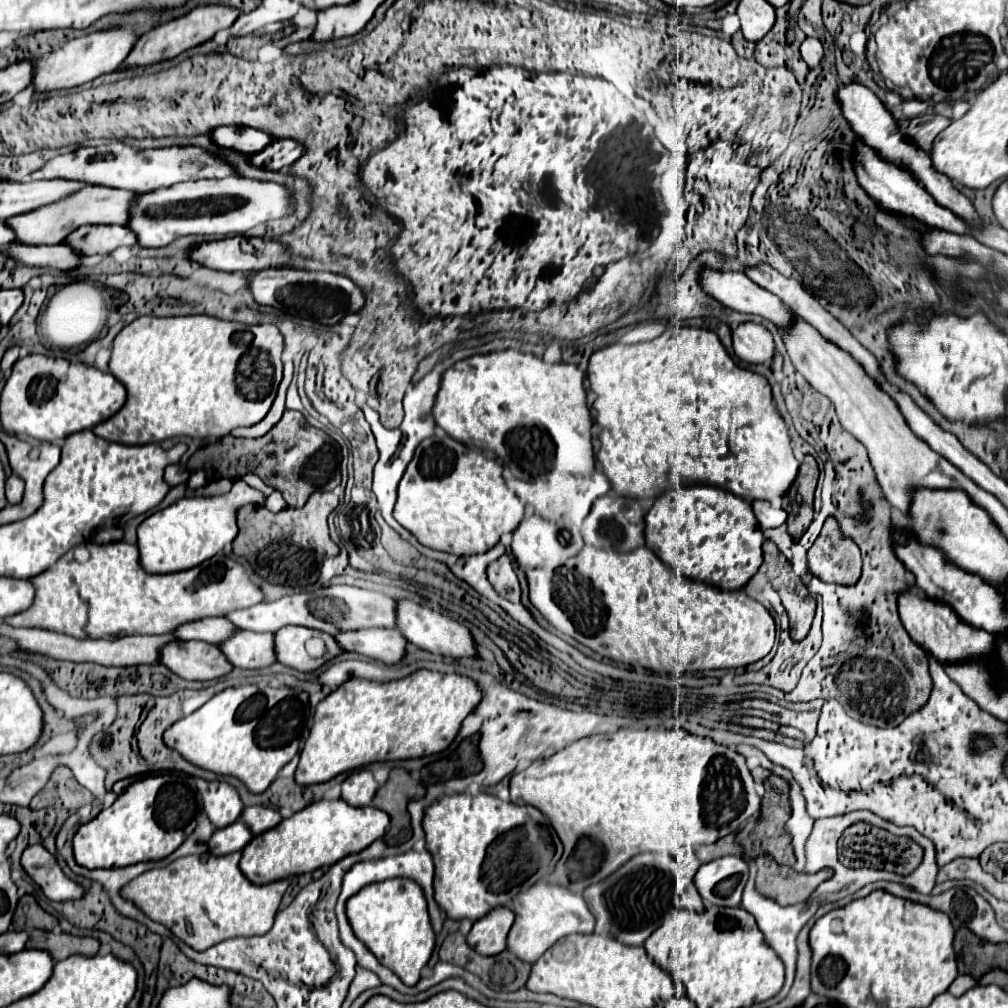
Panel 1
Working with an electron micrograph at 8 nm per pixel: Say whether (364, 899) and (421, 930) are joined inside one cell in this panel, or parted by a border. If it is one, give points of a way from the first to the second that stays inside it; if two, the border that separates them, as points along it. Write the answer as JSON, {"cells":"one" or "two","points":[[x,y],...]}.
{"cells":"one","points":[[392,917],[409,916],[417,936]]}

